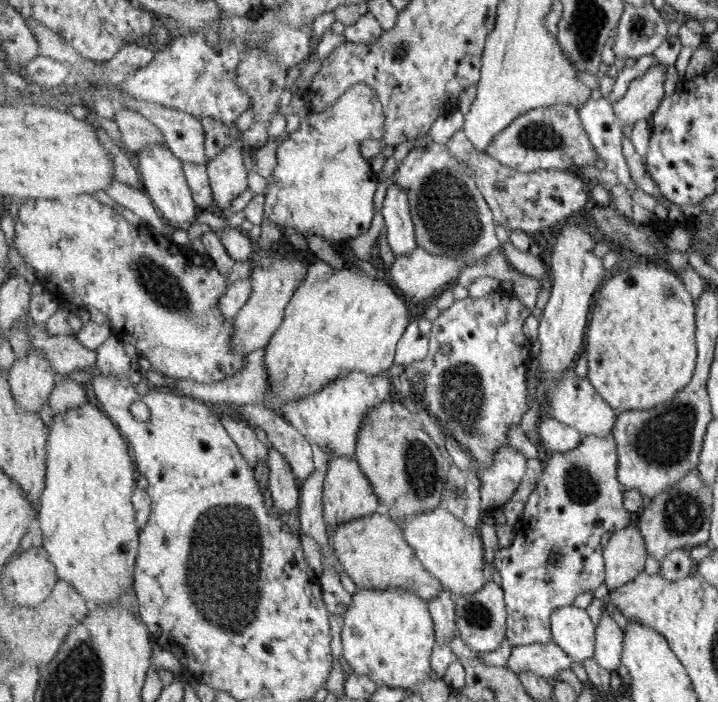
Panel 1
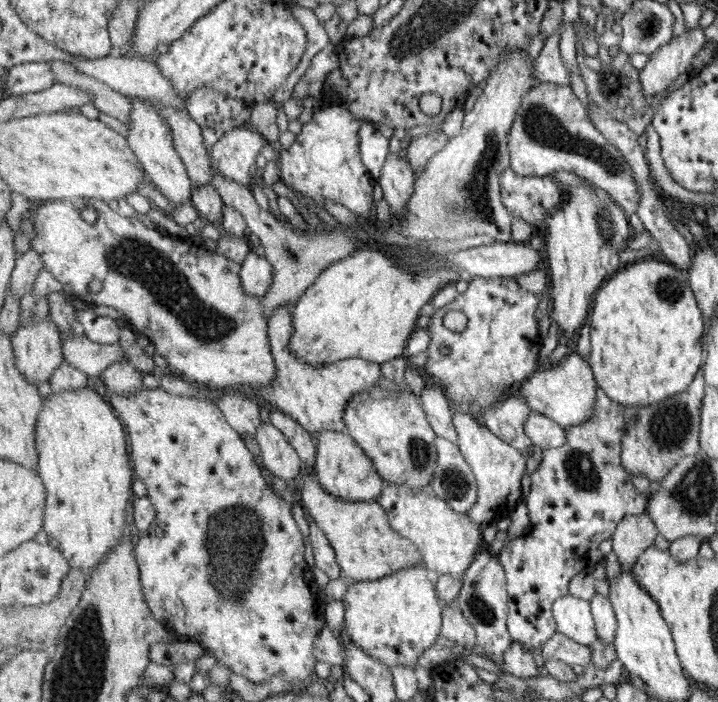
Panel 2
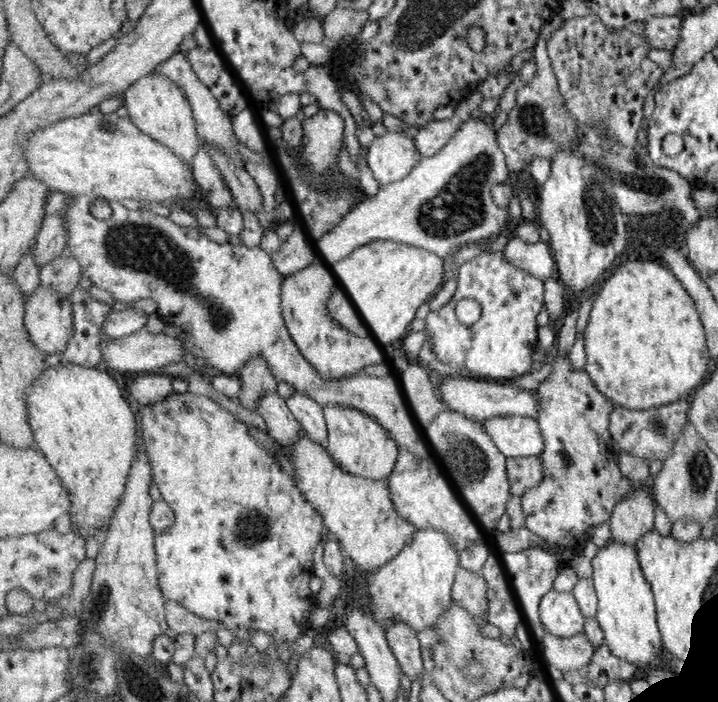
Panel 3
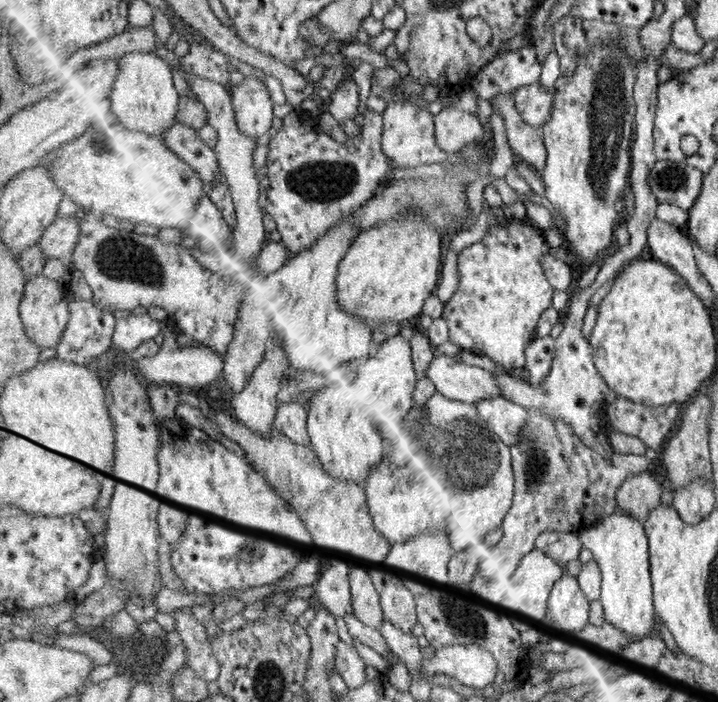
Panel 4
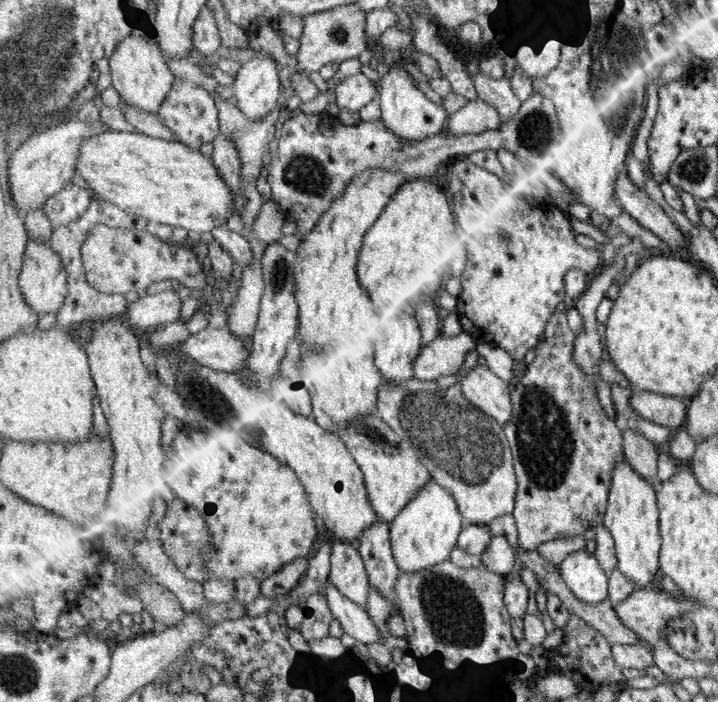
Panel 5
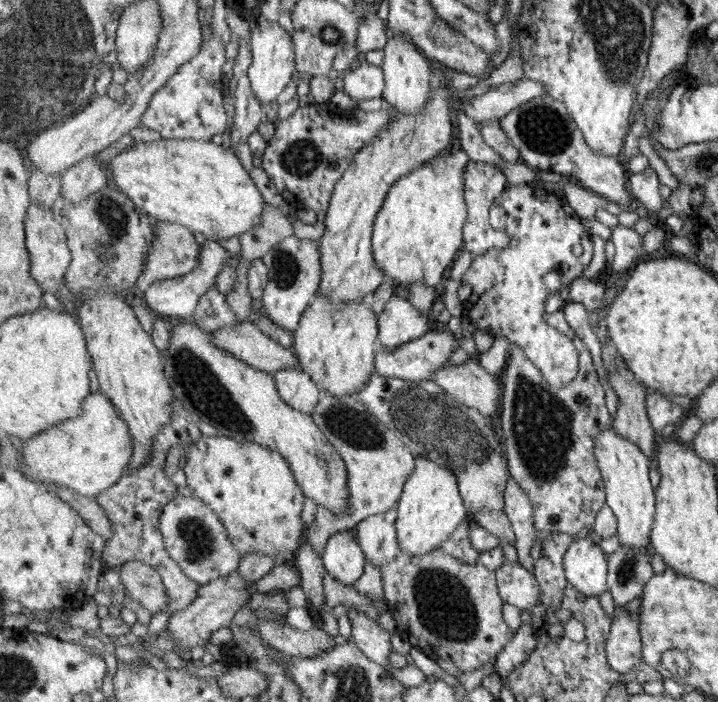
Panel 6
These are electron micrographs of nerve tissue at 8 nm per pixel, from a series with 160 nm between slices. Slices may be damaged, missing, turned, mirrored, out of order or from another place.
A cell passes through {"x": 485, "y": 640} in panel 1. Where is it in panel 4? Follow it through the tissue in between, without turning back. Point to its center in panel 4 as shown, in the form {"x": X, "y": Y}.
{"x": 559, "y": 484}

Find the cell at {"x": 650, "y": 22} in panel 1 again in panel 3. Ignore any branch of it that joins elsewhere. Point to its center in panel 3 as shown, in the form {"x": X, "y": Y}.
{"x": 664, "y": 33}

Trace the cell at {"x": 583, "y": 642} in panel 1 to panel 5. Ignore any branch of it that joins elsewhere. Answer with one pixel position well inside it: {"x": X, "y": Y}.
{"x": 589, "y": 580}

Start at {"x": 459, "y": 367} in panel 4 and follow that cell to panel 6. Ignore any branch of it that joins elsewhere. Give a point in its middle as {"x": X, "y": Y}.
{"x": 417, "y": 361}

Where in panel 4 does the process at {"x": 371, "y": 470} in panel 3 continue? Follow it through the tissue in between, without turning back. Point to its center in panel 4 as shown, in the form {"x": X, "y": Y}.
{"x": 339, "y": 426}

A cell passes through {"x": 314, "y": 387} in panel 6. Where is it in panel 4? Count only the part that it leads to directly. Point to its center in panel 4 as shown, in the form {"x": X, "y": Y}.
{"x": 292, "y": 418}

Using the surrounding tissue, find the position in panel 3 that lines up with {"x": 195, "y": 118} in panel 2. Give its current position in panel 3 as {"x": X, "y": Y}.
{"x": 209, "y": 111}

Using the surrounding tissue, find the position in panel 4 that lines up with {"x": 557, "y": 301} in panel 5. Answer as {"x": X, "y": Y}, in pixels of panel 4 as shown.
{"x": 548, "y": 305}

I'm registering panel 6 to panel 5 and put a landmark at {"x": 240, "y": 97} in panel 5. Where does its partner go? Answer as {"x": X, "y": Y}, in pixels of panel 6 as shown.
{"x": 243, "y": 94}

